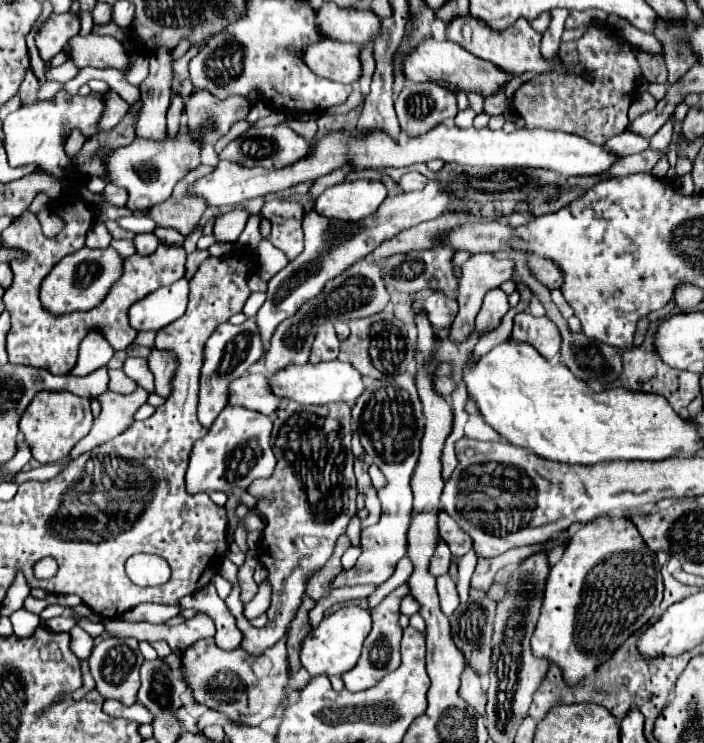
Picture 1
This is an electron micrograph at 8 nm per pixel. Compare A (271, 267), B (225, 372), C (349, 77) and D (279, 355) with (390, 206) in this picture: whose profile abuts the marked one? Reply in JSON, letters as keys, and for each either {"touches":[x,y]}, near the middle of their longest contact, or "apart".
{"A":{"touches":[278,271]},"B":{"touches":[258,334]},"C":"apart","D":{"touches":[310,300]}}

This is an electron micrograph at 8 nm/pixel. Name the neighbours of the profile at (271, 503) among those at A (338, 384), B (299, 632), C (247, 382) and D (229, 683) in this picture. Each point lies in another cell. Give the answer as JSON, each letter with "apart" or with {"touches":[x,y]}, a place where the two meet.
{"A":{"touches":[314,404]},"B":{"touches":[295,616]},"C":{"touches":[278,410]},"D":{"touches":[273,645]}}

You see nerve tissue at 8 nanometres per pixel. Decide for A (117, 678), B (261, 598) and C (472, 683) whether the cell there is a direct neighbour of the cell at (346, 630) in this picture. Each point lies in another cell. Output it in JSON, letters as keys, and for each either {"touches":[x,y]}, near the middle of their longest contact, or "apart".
{"A":"apart","B":"apart","C":"apart"}

